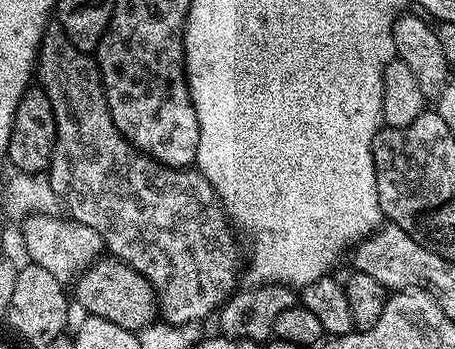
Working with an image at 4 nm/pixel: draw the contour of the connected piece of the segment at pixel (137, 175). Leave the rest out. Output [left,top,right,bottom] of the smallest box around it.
[37,23,241,325]

